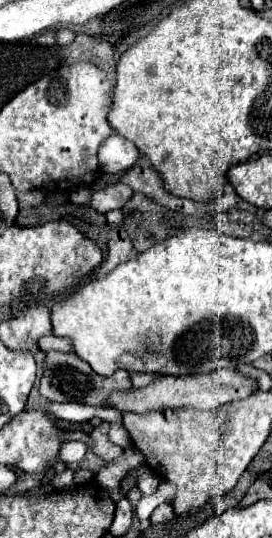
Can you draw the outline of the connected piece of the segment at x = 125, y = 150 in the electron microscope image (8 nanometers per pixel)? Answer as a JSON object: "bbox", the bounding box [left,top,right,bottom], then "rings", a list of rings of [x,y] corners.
{"bbox":[98,135,139,174],"rings":[[[111,135],[99,148],[98,161],[103,172],[117,174],[131,168],[139,157],[133,143],[119,135]]]}

